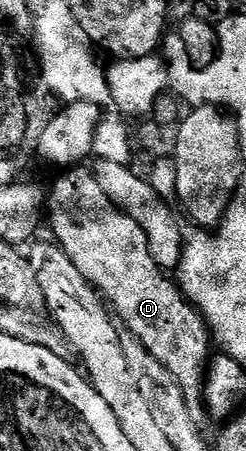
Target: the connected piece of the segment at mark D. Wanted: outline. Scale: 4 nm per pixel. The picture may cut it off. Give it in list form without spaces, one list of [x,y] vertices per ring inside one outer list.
[[[73,167],[62,173],[65,174],[54,183],[53,193],[51,189],[47,197],[47,225],[49,221],[56,244],[61,246],[71,263],[75,263],[75,267],[79,267],[82,275],[93,284],[107,302],[108,308],[119,318],[120,324],[124,328],[126,325],[131,336],[139,339],[139,343],[143,343],[143,347],[147,347],[147,351],[151,351],[151,355],[155,355],[155,359],[159,359],[159,363],[163,363],[163,367],[175,375],[175,381],[187,399],[191,419],[198,427],[204,426],[204,421],[207,421],[205,371],[211,360],[209,324],[196,305],[191,304],[182,293],[180,284],[166,270],[160,269],[155,259],[151,259],[151,247],[147,247],[147,235],[143,227],[139,227],[131,215],[124,213],[118,205],[111,203],[111,199],[107,199],[107,195],[103,195],[103,187],[99,187],[99,179],[95,179],[92,168]]]

